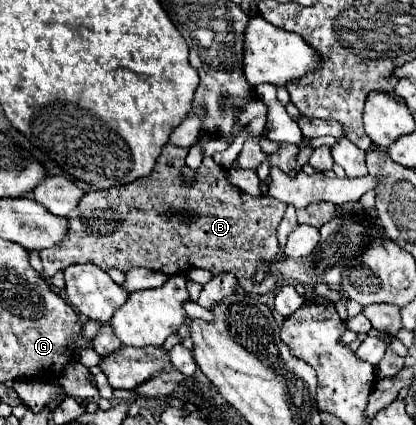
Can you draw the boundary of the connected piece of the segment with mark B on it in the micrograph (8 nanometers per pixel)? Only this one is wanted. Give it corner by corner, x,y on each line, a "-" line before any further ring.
168,143
148,177
136,179
128,185
86,193
84,199
80,199
76,211
66,217
68,235
64,235
64,239
56,247
40,251
44,273
52,277
56,271
62,271
76,263
94,263
102,267
102,271
120,269
122,273
130,271
132,267
146,267
168,275
186,273
188,269
200,267
208,269
212,275
218,275
220,271
234,273
246,293
270,293
276,287
278,279
268,275
262,283
254,283
254,271
260,261
272,263
276,259
276,253
280,249
276,229
280,225
280,219
284,217
286,205
268,197
250,197
228,181
228,171
216,165
212,157
204,157
196,181
192,185
186,185
180,177
186,155
188,149

